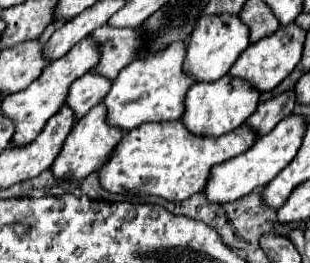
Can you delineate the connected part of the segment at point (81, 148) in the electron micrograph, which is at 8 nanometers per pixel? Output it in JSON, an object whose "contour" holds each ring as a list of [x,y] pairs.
{"contour":[[[97,103],[97,107],[93,107],[85,117],[75,123],[73,131],[69,133],[61,153],[57,155],[51,167],[55,177],[69,177],[71,173],[71,179],[85,179],[89,173],[99,171],[111,159],[117,143],[123,139],[123,133],[119,127],[109,127],[109,123],[105,123],[105,115],[105,103]]]}

